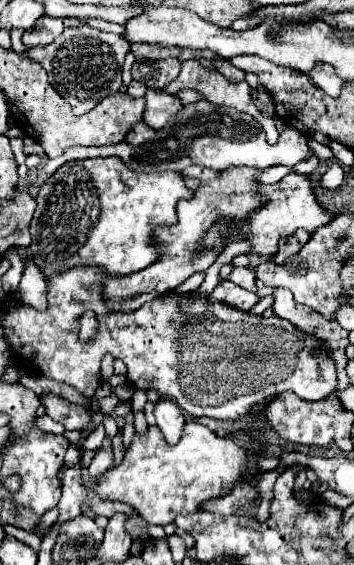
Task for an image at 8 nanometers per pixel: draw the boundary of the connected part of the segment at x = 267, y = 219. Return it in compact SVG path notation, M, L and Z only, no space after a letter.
M292 171L273 185L259 187L259 191L269 197L269 203L261 207L257 213L253 213L249 217L249 225L245 227L245 233L249 235L247 239L251 241L255 253L275 255L279 247L279 239L289 239L291 235L295 235L297 229L315 233L319 227L323 227L323 223L329 223L331 219L337 217L337 213L325 209L319 203L317 195L313 193L313 181L307 175L299 175Z

